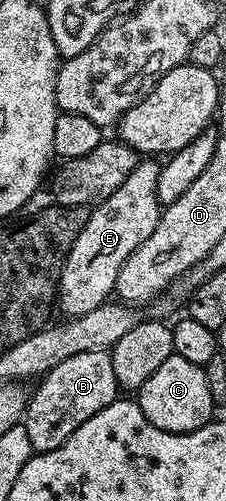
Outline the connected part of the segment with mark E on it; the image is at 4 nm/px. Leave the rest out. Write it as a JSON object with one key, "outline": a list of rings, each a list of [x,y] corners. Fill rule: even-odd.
{"outline":[[[142,157],[135,172],[123,180],[118,190],[92,207],[87,224],[79,232],[75,244],[71,244],[71,252],[61,269],[61,281],[57,283],[56,301],[65,316],[78,318],[110,301],[117,288],[119,268],[123,268],[127,256],[155,232],[163,209],[157,195],[161,167],[160,161]]]}

